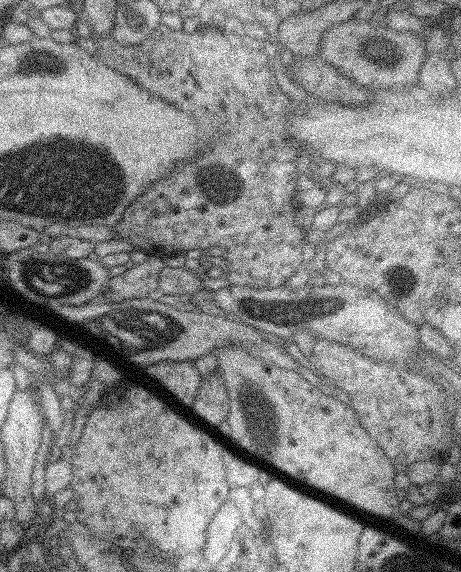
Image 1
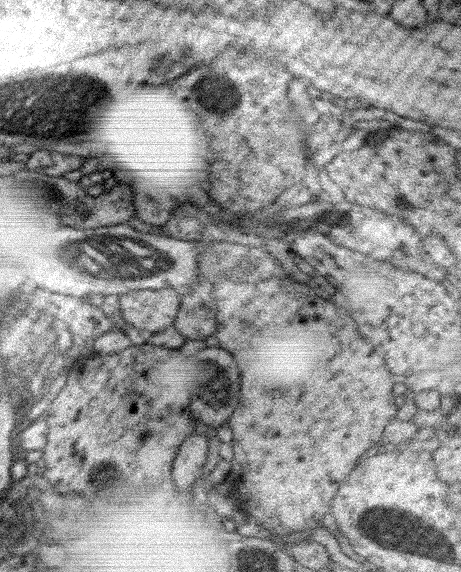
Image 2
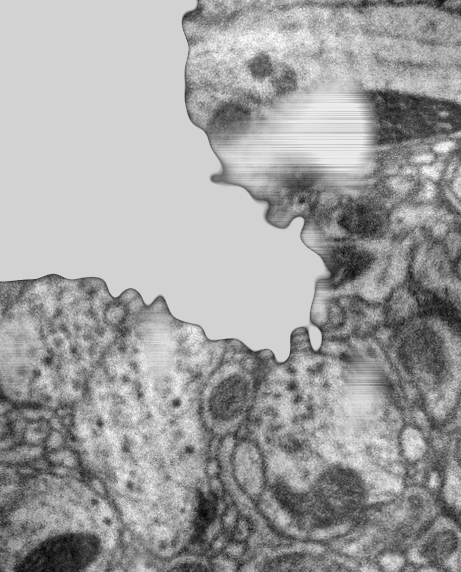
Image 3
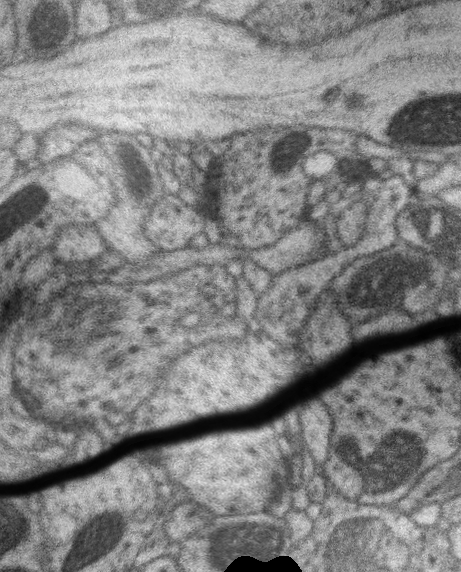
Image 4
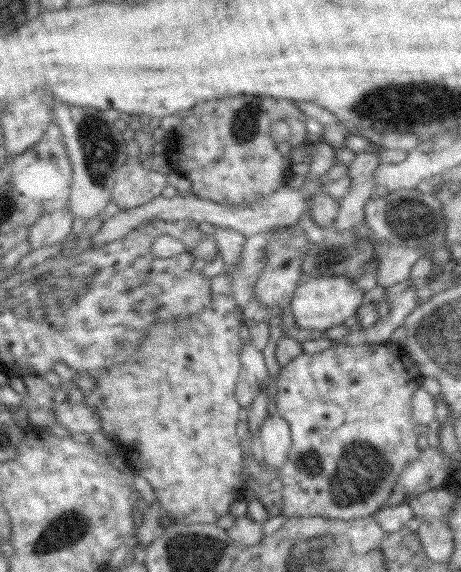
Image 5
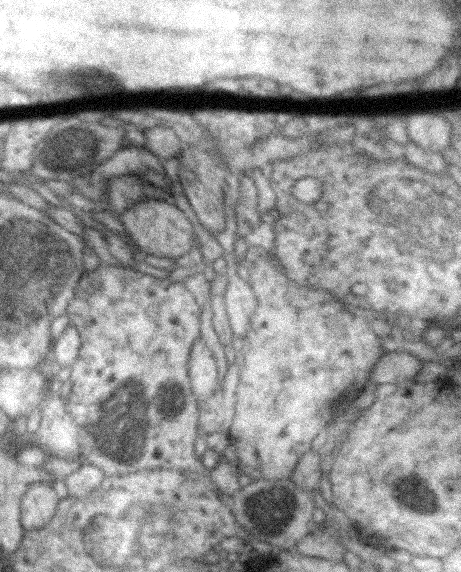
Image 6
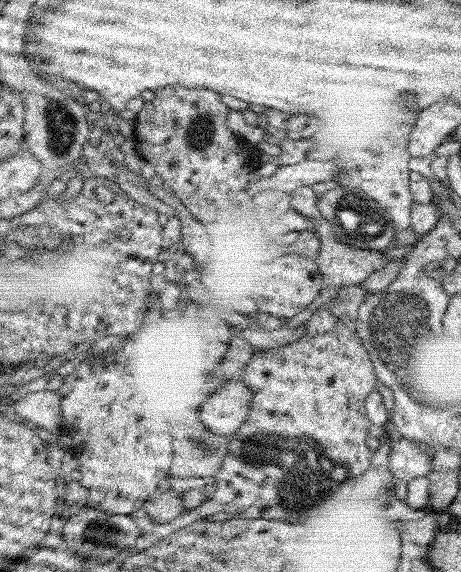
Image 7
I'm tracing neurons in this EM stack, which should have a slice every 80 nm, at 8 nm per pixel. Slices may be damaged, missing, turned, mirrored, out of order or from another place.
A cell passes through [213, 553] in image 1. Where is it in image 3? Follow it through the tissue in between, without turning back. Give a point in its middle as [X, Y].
[247, 470]

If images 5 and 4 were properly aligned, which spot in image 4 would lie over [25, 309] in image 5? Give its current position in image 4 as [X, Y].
[63, 348]

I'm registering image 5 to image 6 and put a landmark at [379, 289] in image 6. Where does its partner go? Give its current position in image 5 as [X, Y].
[100, 346]

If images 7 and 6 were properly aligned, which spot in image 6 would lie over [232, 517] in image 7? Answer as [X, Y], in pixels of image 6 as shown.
[171, 470]

